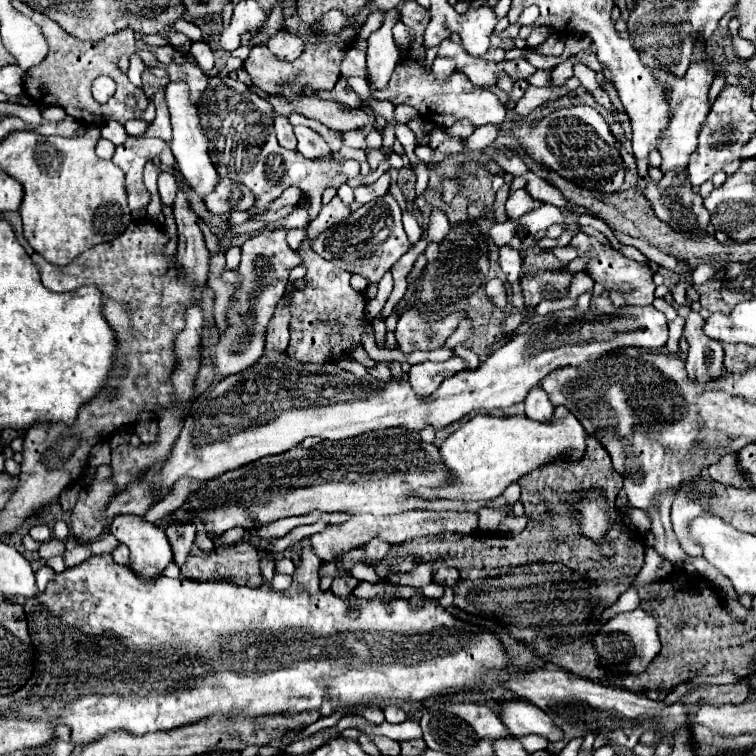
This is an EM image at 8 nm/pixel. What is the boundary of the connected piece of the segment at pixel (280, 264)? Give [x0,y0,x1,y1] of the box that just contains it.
[210,204,308,378]

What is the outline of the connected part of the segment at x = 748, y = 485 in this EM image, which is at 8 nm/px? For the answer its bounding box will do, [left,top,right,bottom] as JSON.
[708,452,754,490]

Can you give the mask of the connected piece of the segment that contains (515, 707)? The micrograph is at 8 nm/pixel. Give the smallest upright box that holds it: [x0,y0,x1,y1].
[502,702,564,744]

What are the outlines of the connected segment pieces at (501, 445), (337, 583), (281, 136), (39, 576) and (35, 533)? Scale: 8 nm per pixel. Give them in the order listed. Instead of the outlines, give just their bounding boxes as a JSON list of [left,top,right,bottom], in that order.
[[410,406,586,500],[330,576,356,596],[274,116,296,150],[35,566,55,593],[30,524,50,542]]

